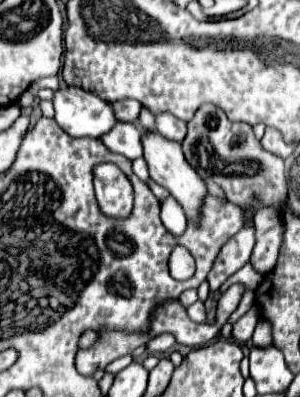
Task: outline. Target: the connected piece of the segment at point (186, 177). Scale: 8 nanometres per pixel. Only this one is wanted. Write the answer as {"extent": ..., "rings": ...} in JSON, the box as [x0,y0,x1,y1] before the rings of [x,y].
{"extent":[142,133,208,223],"rings":[[[144,133],[142,145],[144,145],[144,159],[150,169],[150,179],[156,181],[158,185],[166,187],[170,191],[170,195],[182,205],[188,221],[196,223],[198,215],[200,215],[200,207],[202,207],[208,191],[206,191],[204,179],[184,159],[182,147],[176,145],[176,141],[168,141],[168,139],[160,137],[160,133]]]}

